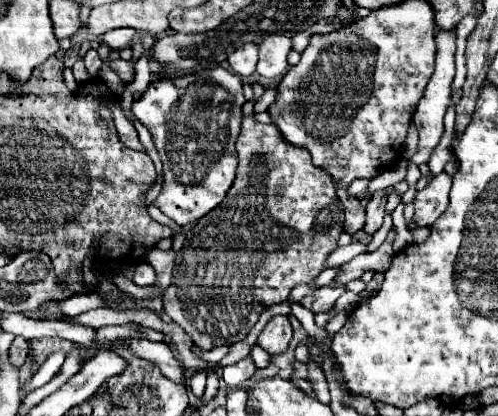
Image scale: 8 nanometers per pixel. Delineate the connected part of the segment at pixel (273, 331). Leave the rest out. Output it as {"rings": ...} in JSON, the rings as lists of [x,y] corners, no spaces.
{"rings":[[[275,315],[271,317],[271,321],[265,325],[265,329],[261,331],[257,343],[269,353],[269,355],[277,355],[283,353],[291,341],[293,329],[291,329],[291,321],[287,315]]]}

